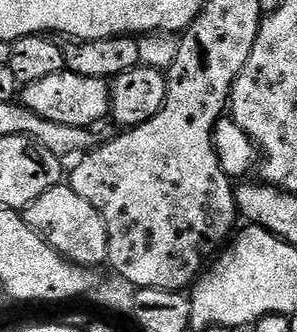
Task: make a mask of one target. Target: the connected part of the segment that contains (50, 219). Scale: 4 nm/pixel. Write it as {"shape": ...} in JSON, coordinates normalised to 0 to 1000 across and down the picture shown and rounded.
{"shape":[[[236,554],[182,557],[165,575],[152,575],[152,587],[111,599],[111,611],[98,611],[74,645],[101,690],[138,708],[138,720],[152,720],[152,732],[165,732],[165,744],[178,744],[178,756],[205,765],[222,786],[246,786],[283,804],[343,801],[357,789],[367,720],[354,672],[340,648],[327,648],[320,627],[239,569]]]}

